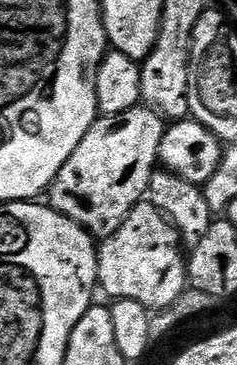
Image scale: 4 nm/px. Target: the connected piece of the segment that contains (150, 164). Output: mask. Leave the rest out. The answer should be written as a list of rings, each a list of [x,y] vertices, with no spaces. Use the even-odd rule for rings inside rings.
[[[146,105],[129,109],[125,113],[105,115],[95,120],[95,124],[81,137],[81,145],[73,149],[73,157],[61,165],[61,173],[51,182],[49,188],[49,206],[57,213],[72,219],[81,225],[93,237],[100,240],[111,234],[127,219],[127,215],[139,203],[144,202],[147,186],[159,163],[161,137],[165,130],[165,120]]]

